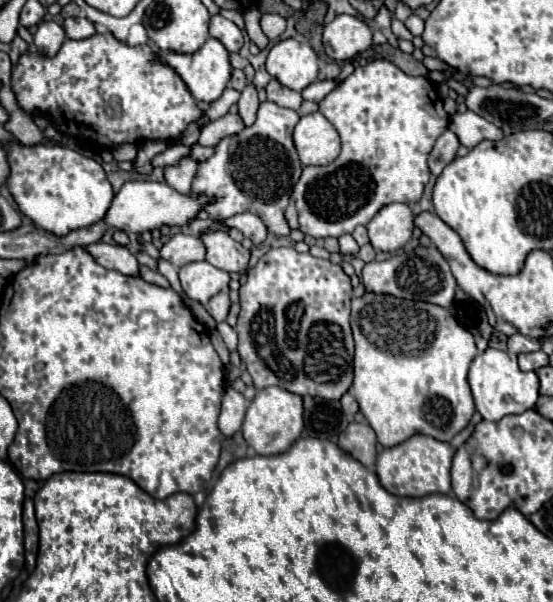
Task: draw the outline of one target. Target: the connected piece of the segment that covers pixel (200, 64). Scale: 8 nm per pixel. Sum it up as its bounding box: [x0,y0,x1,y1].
[164,38,232,104]

